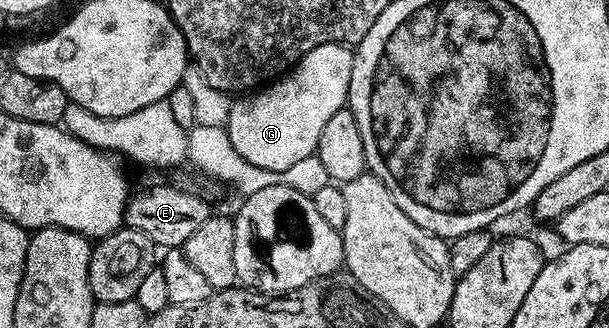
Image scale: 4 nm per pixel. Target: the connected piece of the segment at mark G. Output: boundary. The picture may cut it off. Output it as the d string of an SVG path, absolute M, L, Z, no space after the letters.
M324 44L323 46L315 46L315 50L311 50L302 58L298 64L293 65L284 76L277 77L276 80L250 91L248 94L241 94L232 101L230 106L230 118L227 125L227 131L231 138L231 146L235 146L235 150L239 150L242 158L247 158L247 162L253 163L254 166L263 166L263 170L275 170L282 172L287 170L287 166L295 166L295 162L300 162L302 158L314 155L319 142L319 134L323 134L323 126L331 119L331 114L335 114L335 110L346 107L349 98L349 83L351 82L351 66L353 65L354 49L344 44Z

